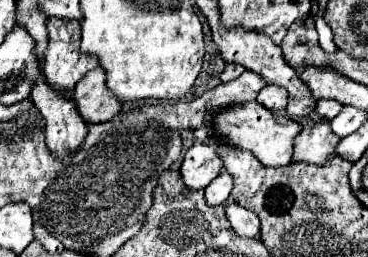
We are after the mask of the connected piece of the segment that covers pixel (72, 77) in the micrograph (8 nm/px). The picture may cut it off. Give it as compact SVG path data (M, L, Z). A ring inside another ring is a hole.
M49 18L47 30L49 30L49 46L47 46L47 52L43 54L43 74L45 74L45 82L57 94L71 94L73 88L75 88L75 84L89 70L93 70L99 64L99 60L95 56L81 54L81 50L79 50L79 42L81 42L81 26L79 26L79 20Z

